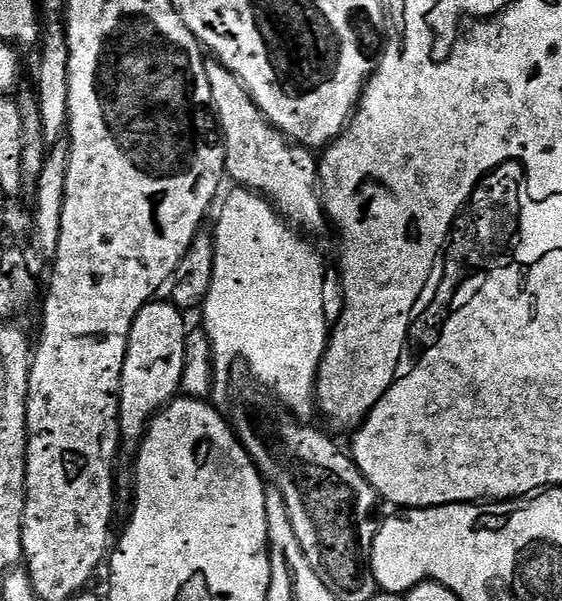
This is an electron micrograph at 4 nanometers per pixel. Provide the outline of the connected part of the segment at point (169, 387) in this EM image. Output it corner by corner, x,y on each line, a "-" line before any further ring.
151,301
145,303
136,313
130,330
130,341
126,345
124,357
124,369
120,377
120,389
118,390
118,429
123,440
126,439
131,445
142,442
146,436
146,429
151,419
166,406
167,403
179,398
182,390
182,378
184,377
186,339
188,327
181,310
169,301

